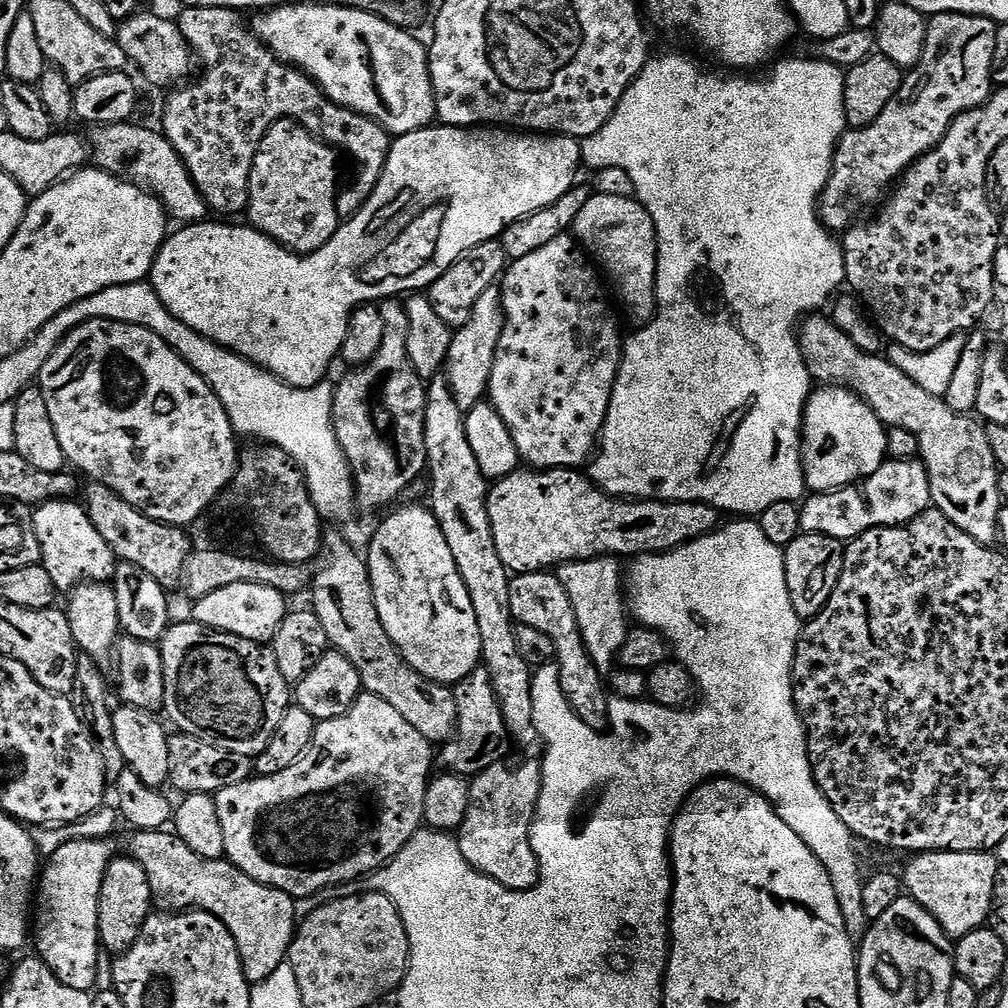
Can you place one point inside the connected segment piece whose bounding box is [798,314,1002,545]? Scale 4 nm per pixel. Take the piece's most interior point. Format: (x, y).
(964, 479)

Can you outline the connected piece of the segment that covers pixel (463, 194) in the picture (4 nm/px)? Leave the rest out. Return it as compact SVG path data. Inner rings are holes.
M429 126L419 128L413 132L405 132L397 135L391 141L388 149L386 164L374 190L368 196L367 202L360 205L351 216L341 223L340 229L316 252L301 254L293 252L273 240L265 232L244 224L208 224L209 222L197 222L184 224L171 233L165 239L163 246L158 250L154 258L154 266L150 273L152 289L158 294L158 298L167 308L176 315L186 326L190 326L195 332L222 345L229 352L237 356L251 360L260 365L265 372L272 373L285 384L292 388L312 388L325 379L328 367L344 351L344 339L348 333L348 327L352 321L352 314L362 304L369 302L383 302L389 298L399 297L401 294L412 294L417 290L427 290L432 283L453 264L459 256L464 255L474 246L478 246L487 240L495 240L504 229L508 228L515 220L528 216L531 212L542 210L558 198L562 198L577 183L576 167L581 167L580 158L581 141L574 136L561 136L559 134L529 134L524 130L509 130L504 126L472 126L467 128L453 128L451 126Z

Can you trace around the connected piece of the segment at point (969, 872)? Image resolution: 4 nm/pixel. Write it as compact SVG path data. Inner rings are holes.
M937 850L913 855L911 859L902 871L903 887L911 899L917 900L940 923L949 938L961 940L975 928L988 924L998 867L998 861L991 851Z

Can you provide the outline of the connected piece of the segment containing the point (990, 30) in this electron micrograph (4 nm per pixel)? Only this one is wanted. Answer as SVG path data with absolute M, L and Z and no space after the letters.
M940 12L928 20L926 46L922 50L922 58L919 65L905 75L898 94L894 94L894 98L888 103L886 110L878 114L876 121L865 128L845 131L836 146L832 173L824 183L824 190L818 201L818 215L825 228L836 234L851 228L865 215L864 208L875 209L889 195L890 189L907 172L908 167L915 164L921 156L925 156L934 146L938 146L946 130L950 130L952 123L962 113L986 103L994 91L992 59L997 27L996 21L990 18L971 16L965 12Z

